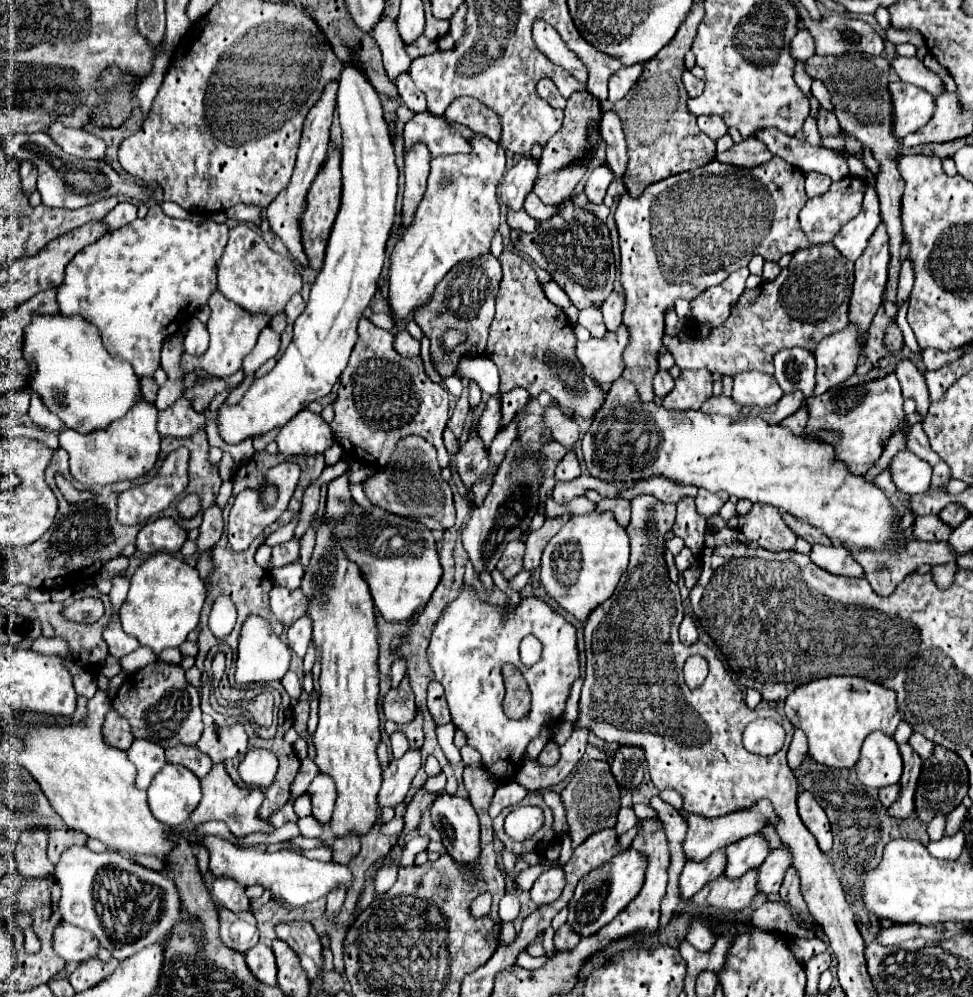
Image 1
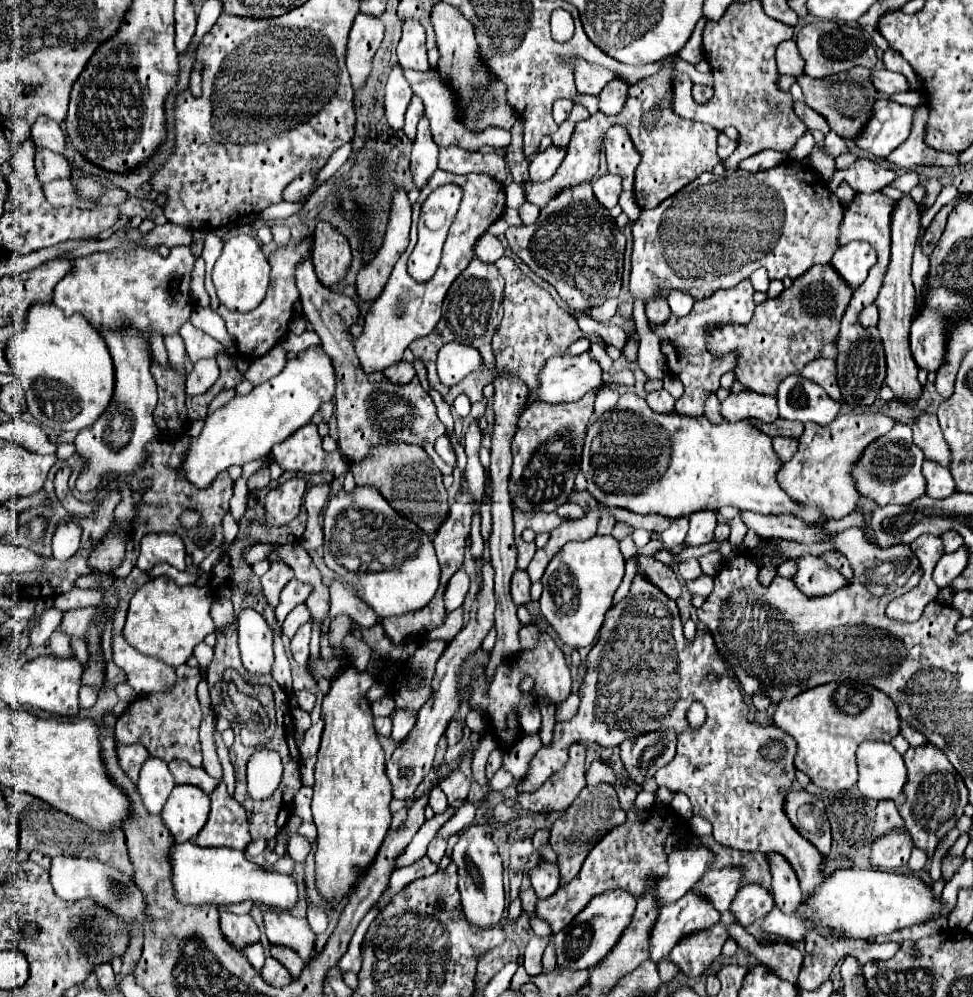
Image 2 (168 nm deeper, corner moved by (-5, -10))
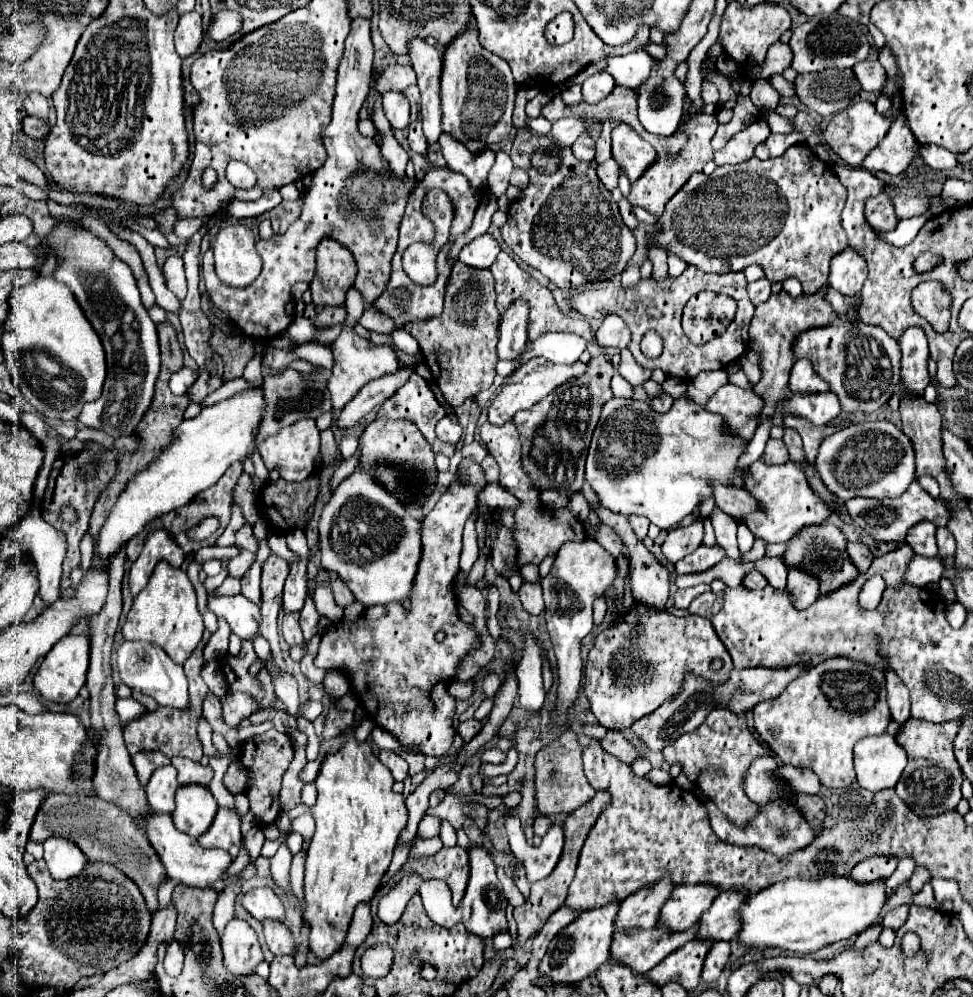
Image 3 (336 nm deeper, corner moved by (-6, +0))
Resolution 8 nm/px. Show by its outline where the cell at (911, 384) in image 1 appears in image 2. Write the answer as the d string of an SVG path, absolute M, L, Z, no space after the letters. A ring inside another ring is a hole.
M923 414L911 424L911 428L913 428L913 442L925 452L925 458L949 468L951 448L943 438L937 418L933 414Z

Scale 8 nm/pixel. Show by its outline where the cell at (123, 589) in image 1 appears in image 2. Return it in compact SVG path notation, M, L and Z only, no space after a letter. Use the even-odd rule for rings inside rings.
M123 636L113 640L113 662L125 672L127 684L139 694L169 692L175 684L173 666L137 652L125 642Z

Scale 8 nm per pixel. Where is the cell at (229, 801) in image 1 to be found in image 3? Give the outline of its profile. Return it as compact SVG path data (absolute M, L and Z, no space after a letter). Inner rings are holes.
M218 808L214 824L198 838L202 848L224 848L236 858L240 848L240 816L236 810Z

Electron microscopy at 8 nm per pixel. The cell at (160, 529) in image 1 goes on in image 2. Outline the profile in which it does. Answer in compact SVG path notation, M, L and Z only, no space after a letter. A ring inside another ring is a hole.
M175 532L147 534L141 540L141 552L137 558L137 568L147 574L153 566L167 562L177 570L185 570L185 546Z

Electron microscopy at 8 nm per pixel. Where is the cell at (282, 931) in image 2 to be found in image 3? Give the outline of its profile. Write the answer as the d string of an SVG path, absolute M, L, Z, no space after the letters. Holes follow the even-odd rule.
M254 888L242 896L242 906L260 922L278 920L284 922L286 906L278 894L270 888Z

